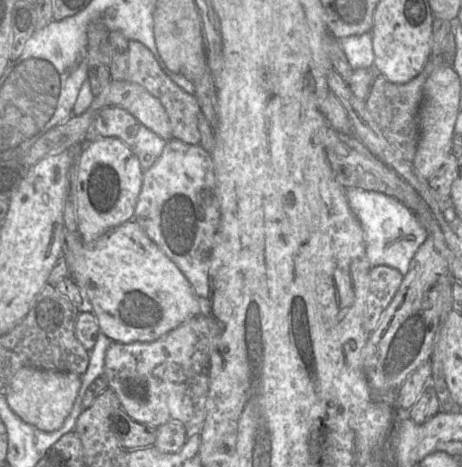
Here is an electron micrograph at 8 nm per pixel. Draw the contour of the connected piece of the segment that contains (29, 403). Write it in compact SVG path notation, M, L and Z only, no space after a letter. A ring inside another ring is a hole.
M23 367L13 376L5 397L12 411L24 422L51 432L59 429L70 414L80 386L81 376L77 373Z

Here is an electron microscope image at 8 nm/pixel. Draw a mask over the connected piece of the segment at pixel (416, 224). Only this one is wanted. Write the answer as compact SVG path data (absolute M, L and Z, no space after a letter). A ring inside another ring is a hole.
M354 187L345 188L351 211L361 224L366 257L371 265L385 265L407 274L415 253L428 238L427 230L415 214L403 203L386 194Z

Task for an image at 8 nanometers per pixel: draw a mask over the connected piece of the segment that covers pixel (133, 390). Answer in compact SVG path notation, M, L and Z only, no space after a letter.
M199 314L153 342L112 342L105 356L105 377L108 386L117 394L121 407L133 420L155 427L178 420L186 427L189 437L196 433L200 434L206 418L210 354L211 317Z

